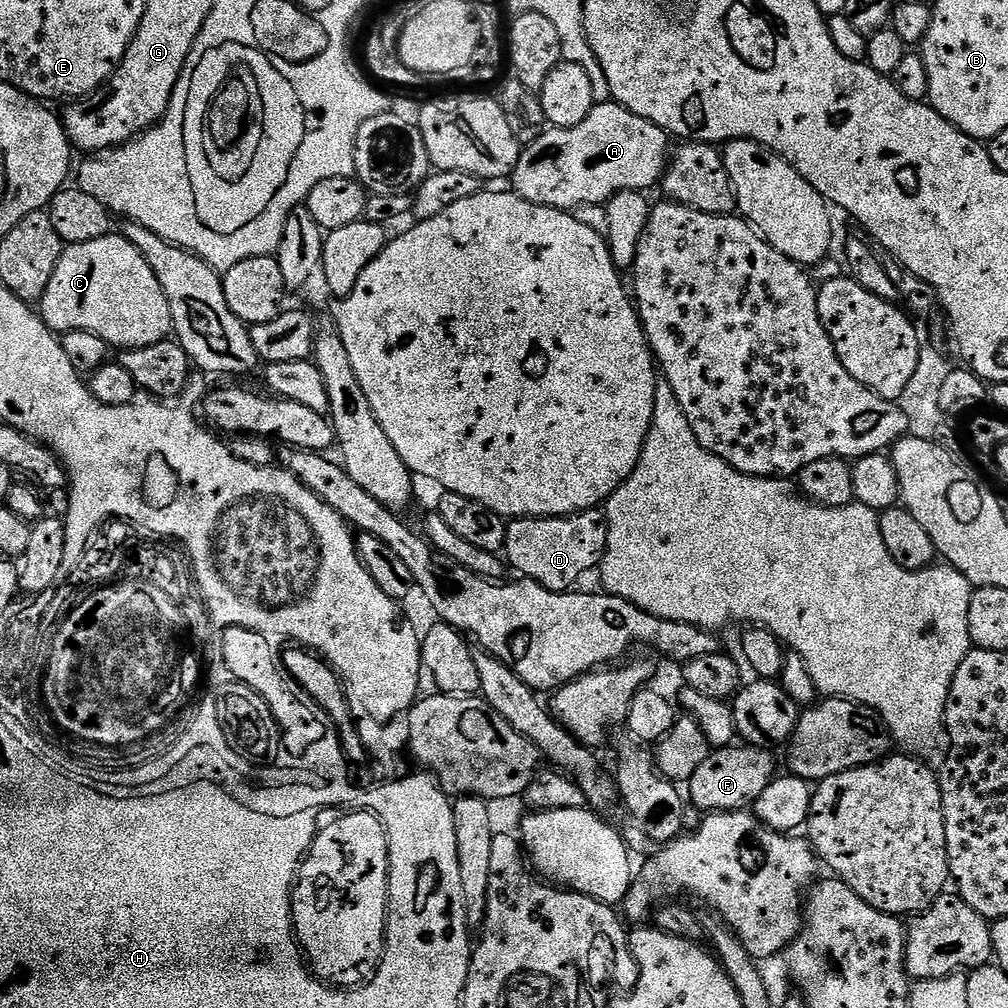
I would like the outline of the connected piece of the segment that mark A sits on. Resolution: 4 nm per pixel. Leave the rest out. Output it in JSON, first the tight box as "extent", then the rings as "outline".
{"extent":[510,102,670,210],"outline":[[[615,102],[593,104],[590,114],[569,128],[549,127],[532,144],[523,145],[516,168],[510,177],[511,191],[538,206],[574,210],[583,204],[607,205],[614,194],[634,190],[647,193],[661,183],[670,163],[670,137],[667,132]]]}

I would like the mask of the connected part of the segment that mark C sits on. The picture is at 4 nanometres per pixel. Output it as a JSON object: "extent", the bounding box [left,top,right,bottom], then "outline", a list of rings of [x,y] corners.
{"extent":[38,234,172,349],"outline":[[[109,234],[94,238],[94,242],[69,244],[60,256],[58,266],[54,266],[54,278],[46,286],[43,298],[38,301],[38,313],[51,332],[63,334],[70,330],[90,330],[98,334],[110,346],[117,349],[145,348],[169,339],[172,332],[170,302],[154,278],[154,270],[142,258],[142,254],[123,234]]]}

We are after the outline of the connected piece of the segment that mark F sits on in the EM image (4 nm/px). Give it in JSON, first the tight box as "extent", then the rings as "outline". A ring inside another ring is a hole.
{"extent":[687,747,778,814],"outline":[[[736,747],[712,748],[706,762],[702,762],[698,770],[694,770],[687,782],[687,799],[704,814],[742,812],[751,809],[758,802],[762,790],[766,790],[766,786],[770,786],[770,782],[778,775],[776,760],[768,748]]]}

